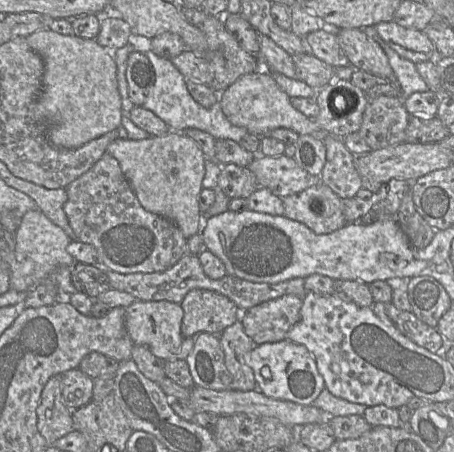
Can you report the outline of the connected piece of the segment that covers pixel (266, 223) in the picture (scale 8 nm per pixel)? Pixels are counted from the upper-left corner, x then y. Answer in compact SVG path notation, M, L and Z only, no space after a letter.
M227 210L207 220L202 237L204 248L223 262L227 274L252 282L278 283L321 274L333 280L358 280L366 284L383 280L394 284L420 276L428 265L417 257L417 251L392 216L369 225L350 222L330 234L316 234L285 215Z

